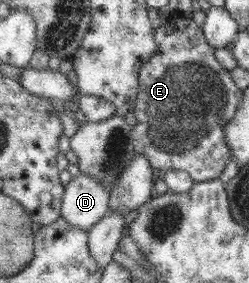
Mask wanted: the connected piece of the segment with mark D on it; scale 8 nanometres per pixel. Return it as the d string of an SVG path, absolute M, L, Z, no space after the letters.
M86 173L78 174L67 183L62 197L60 214L73 227L80 227L89 231L92 225L95 225L109 211L110 192L107 191L102 183Z

